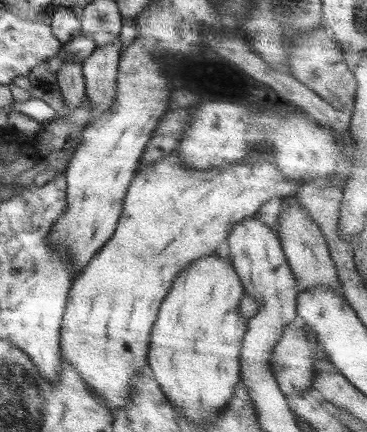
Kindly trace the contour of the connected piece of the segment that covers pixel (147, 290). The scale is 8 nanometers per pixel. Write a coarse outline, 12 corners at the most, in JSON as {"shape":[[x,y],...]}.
{"shape":[[270,152],[134,175],[112,238],[69,289],[64,360],[132,406],[177,274],[266,201]]}

